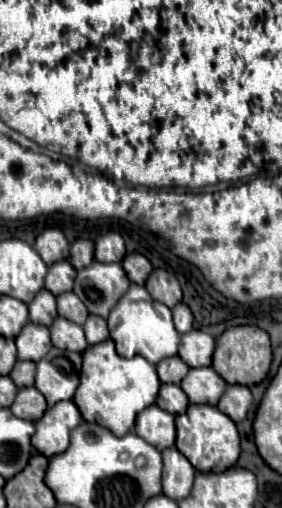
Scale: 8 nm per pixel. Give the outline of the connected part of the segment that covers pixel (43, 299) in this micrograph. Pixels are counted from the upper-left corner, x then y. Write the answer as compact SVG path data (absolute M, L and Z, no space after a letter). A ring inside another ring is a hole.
M40 290L36 298L28 304L30 310L30 320L42 326L52 326L54 318L58 316L56 312L56 296L50 294L48 290Z

